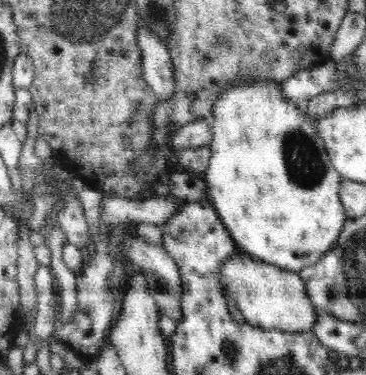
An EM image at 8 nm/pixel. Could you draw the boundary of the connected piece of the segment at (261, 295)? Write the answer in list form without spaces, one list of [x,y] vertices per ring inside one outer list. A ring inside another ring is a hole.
[[[238,252],[229,256],[219,268],[219,281],[223,294],[235,300],[245,322],[275,333],[297,335],[313,331],[318,312],[305,291],[305,281],[298,273],[265,264]]]

